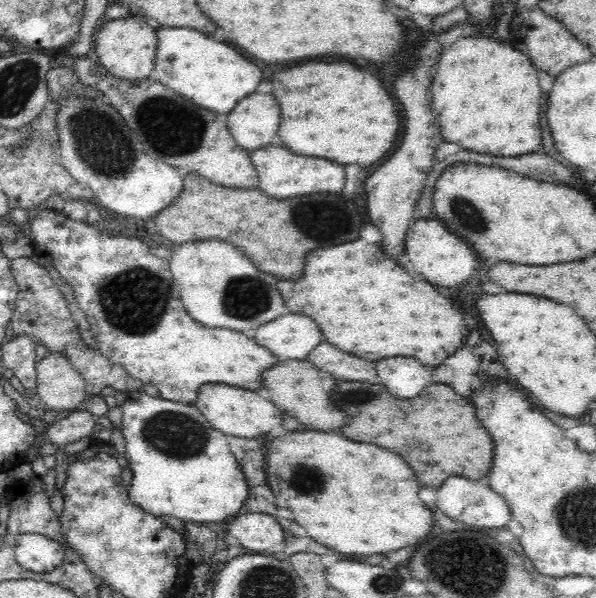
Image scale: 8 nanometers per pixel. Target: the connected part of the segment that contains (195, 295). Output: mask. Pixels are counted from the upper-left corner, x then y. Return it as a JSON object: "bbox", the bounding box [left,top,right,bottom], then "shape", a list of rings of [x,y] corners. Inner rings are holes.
{"bbox":[168,239,289,334],"shape":[[[208,239],[174,245],[168,263],[178,284],[182,305],[192,319],[206,327],[250,334],[260,325],[289,312],[276,289],[276,277],[258,271],[238,247],[226,241]]]}

